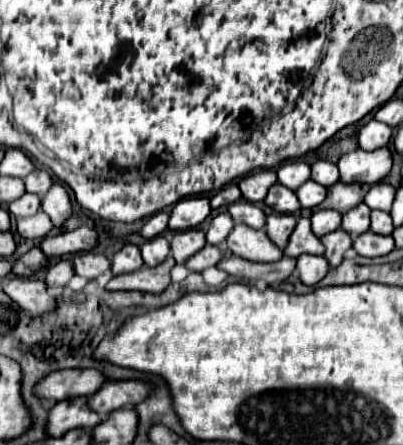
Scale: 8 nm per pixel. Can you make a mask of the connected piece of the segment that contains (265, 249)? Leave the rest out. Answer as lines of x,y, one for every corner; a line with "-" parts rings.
237,224
225,240
231,254
253,262
277,262
283,252
267,238
265,230
253,230
249,226

